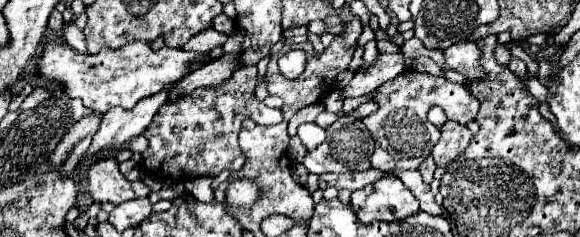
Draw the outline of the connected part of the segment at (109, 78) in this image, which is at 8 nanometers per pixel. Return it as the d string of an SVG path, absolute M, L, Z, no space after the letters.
M162 38L154 44L130 42L118 50L102 50L96 56L80 54L62 42L50 42L38 58L38 74L48 82L60 84L68 98L80 98L86 108L104 114L112 106L130 110L130 106L136 106L138 100L160 92L170 82L176 82L182 78L192 58L202 58L202 54L168 48Z

